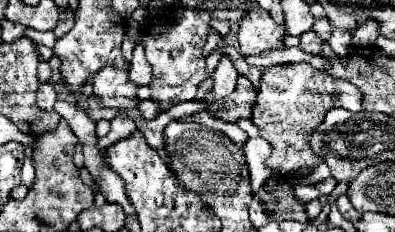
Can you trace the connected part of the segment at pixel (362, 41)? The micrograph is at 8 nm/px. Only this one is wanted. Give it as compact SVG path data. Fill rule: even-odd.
M371 18L353 34L352 46L353 48L365 48L374 45L378 36L378 23L374 18Z

